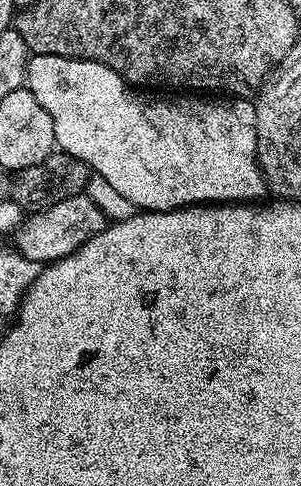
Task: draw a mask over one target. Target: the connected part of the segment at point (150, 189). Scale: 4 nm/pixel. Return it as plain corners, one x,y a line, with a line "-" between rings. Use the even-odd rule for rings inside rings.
32,55
24,70
24,81
30,93
38,97
38,105
50,113
50,121
54,121
54,137
56,146
66,155
78,157
95,174
102,176
126,201
130,201
140,211
179,211
182,207
197,205
219,205
222,203
255,204
266,195
264,174
260,172
260,162
256,156
256,105
248,97
201,97
196,93
184,93
181,99
147,99
147,94
133,89
123,77
114,73
114,69
106,69
106,65
86,61
85,59
67,59
53,55

